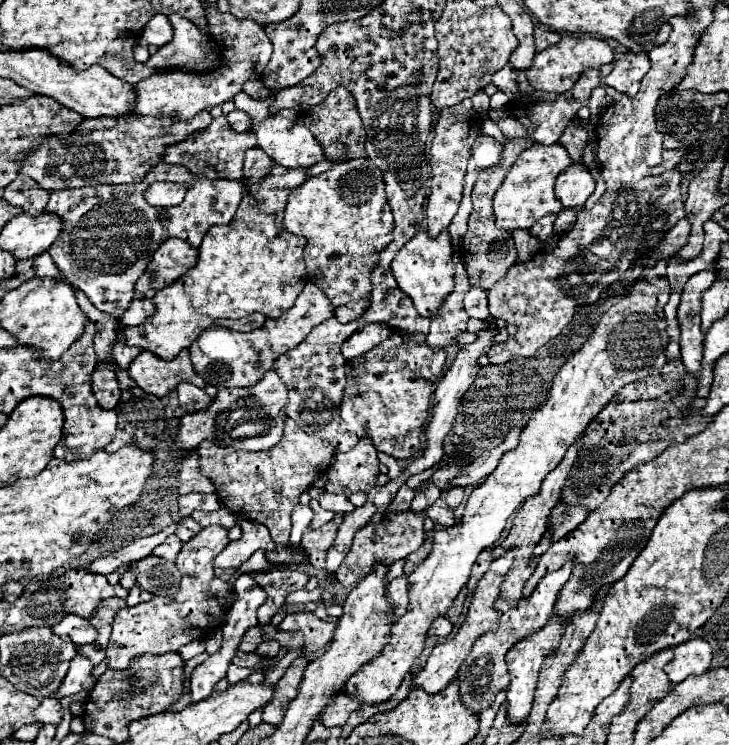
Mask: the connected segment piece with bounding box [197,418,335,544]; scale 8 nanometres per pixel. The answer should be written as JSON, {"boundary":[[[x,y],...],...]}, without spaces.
{"boundary":[[[291,418],[285,420],[283,440],[277,446],[273,446],[271,450],[254,452],[237,450],[229,454],[219,454],[219,450],[213,442],[203,442],[197,448],[197,452],[199,452],[199,470],[205,478],[209,478],[215,484],[217,496],[221,498],[221,504],[227,506],[239,518],[247,518],[247,520],[255,520],[255,522],[265,524],[271,532],[273,542],[279,542],[279,544],[289,542],[291,512],[299,504],[301,492],[305,492],[313,480],[323,476],[335,458],[335,446],[331,442],[325,442],[325,440],[319,440],[317,436],[305,434]]]}

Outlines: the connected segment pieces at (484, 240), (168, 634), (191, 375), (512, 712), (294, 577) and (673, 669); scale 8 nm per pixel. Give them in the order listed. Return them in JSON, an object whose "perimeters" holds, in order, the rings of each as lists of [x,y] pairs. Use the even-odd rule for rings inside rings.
{"perimeters":[[[[515,138],[511,140],[509,144],[505,144],[505,150],[503,150],[503,158],[495,164],[495,166],[489,166],[485,168],[479,178],[477,178],[477,184],[473,188],[473,212],[469,216],[469,230],[467,234],[463,236],[463,242],[461,242],[461,258],[463,258],[463,264],[465,264],[465,270],[469,274],[469,280],[471,280],[471,286],[477,286],[481,290],[489,290],[499,278],[503,278],[503,274],[507,274],[507,270],[515,264],[517,260],[517,250],[515,250],[515,244],[513,244],[513,238],[509,232],[505,230],[499,230],[495,226],[495,220],[493,220],[493,194],[497,192],[497,188],[503,184],[503,178],[507,176],[509,168],[513,166],[515,158],[535,142],[531,142],[531,138]]],[[[207,526],[193,540],[183,544],[175,564],[181,572],[181,590],[174,595],[155,596],[148,602],[133,608],[123,608],[113,620],[113,634],[107,644],[107,668],[127,670],[131,660],[143,654],[167,654],[179,652],[181,646],[205,640],[209,632],[223,626],[223,616],[235,602],[233,586],[213,574],[213,558],[229,544],[229,530],[223,526]],[[187,630],[199,630],[195,634],[181,634]]],[[[181,350],[179,356],[173,358],[171,362],[165,362],[151,352],[141,352],[139,358],[135,358],[131,362],[129,376],[147,394],[153,394],[159,398],[163,398],[171,390],[175,390],[179,382],[191,382],[199,388],[207,386],[203,382],[203,378],[199,378],[199,374],[195,374],[191,358],[189,358],[189,350]]],[[[553,616],[539,632],[535,632],[533,636],[517,642],[509,652],[507,652],[507,666],[509,666],[509,676],[511,676],[511,684],[507,690],[507,720],[511,724],[523,724],[531,712],[531,702],[533,702],[533,694],[537,688],[537,678],[539,678],[539,670],[543,664],[543,658],[547,658],[551,654],[551,650],[555,650],[555,646],[559,646],[559,638],[563,636],[563,626],[561,626],[561,618]]],[[[265,572],[265,574],[251,574],[261,586],[263,590],[269,594],[267,602],[259,608],[257,616],[259,616],[259,624],[269,624],[271,618],[281,610],[281,606],[285,604],[285,598],[289,596],[289,592],[293,590],[301,590],[305,588],[309,578],[303,578],[301,572]]],[[[693,638],[673,648],[675,658],[665,666],[665,672],[673,684],[683,682],[689,674],[703,674],[709,670],[713,660],[713,650],[707,640]]]]}

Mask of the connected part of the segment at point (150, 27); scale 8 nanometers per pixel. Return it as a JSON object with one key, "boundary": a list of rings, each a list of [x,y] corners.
{"boundary":[[[163,14],[153,16],[153,18],[147,22],[145,30],[143,30],[143,40],[145,40],[147,44],[157,46],[157,48],[163,46],[163,44],[167,44],[171,38],[173,38],[173,28],[171,28],[167,16],[163,16]]]}

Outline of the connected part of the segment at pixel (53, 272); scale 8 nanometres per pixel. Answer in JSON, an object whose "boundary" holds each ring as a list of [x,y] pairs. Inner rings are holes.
{"boundary":[[[43,254],[43,256],[37,256],[33,262],[35,262],[35,274],[37,274],[39,278],[47,278],[47,276],[49,276],[49,278],[61,280],[61,274],[59,274],[55,262],[53,262],[53,260],[45,260],[45,254]]]}

